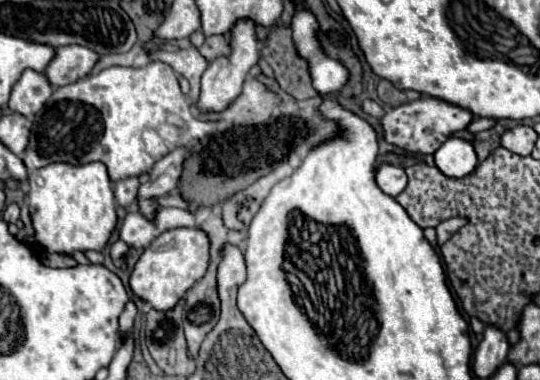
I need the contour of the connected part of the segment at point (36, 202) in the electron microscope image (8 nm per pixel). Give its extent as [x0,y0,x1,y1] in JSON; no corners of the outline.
[27,163,117,255]

